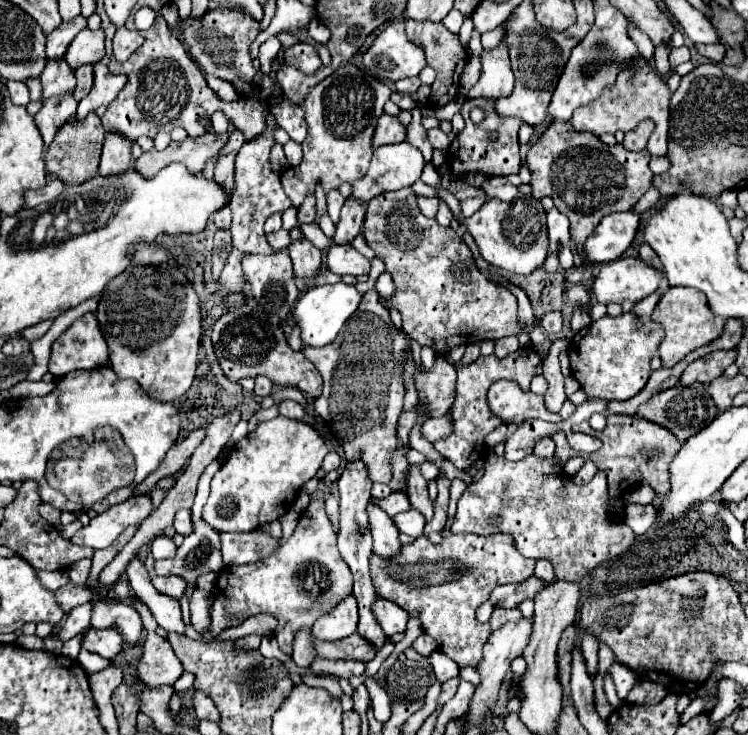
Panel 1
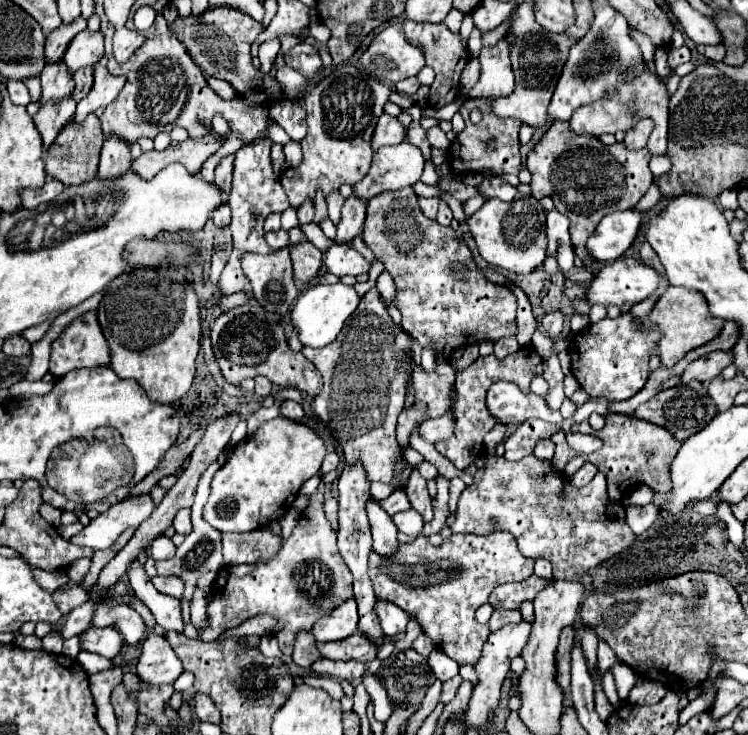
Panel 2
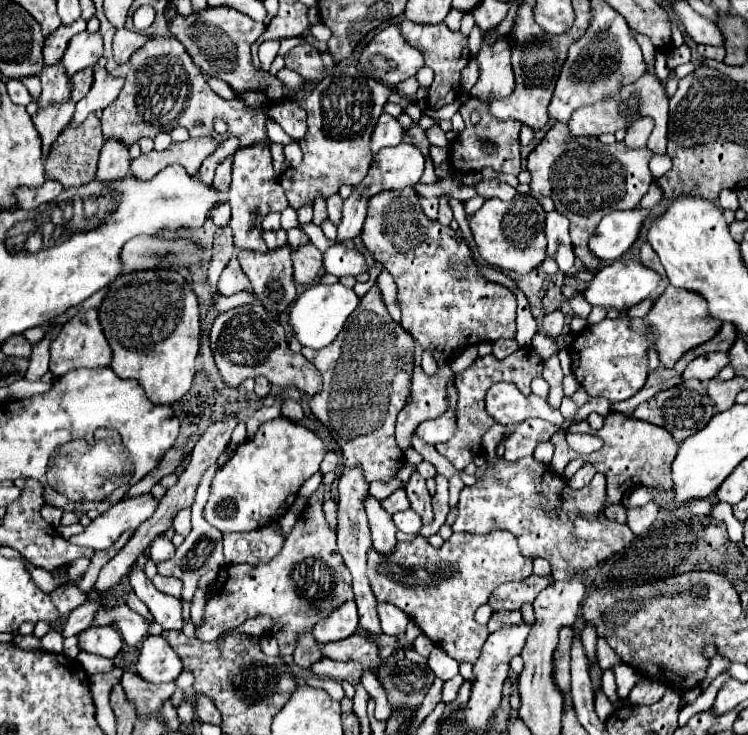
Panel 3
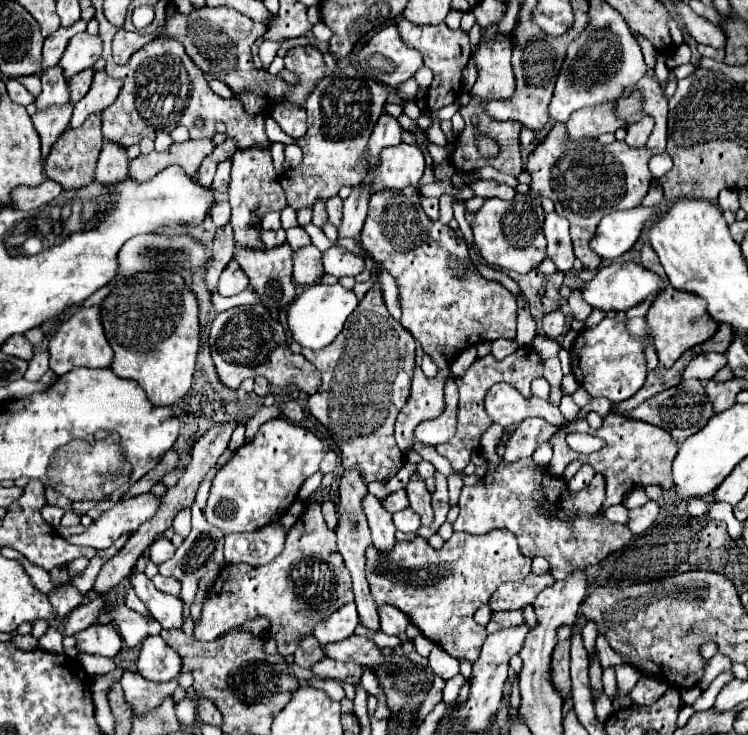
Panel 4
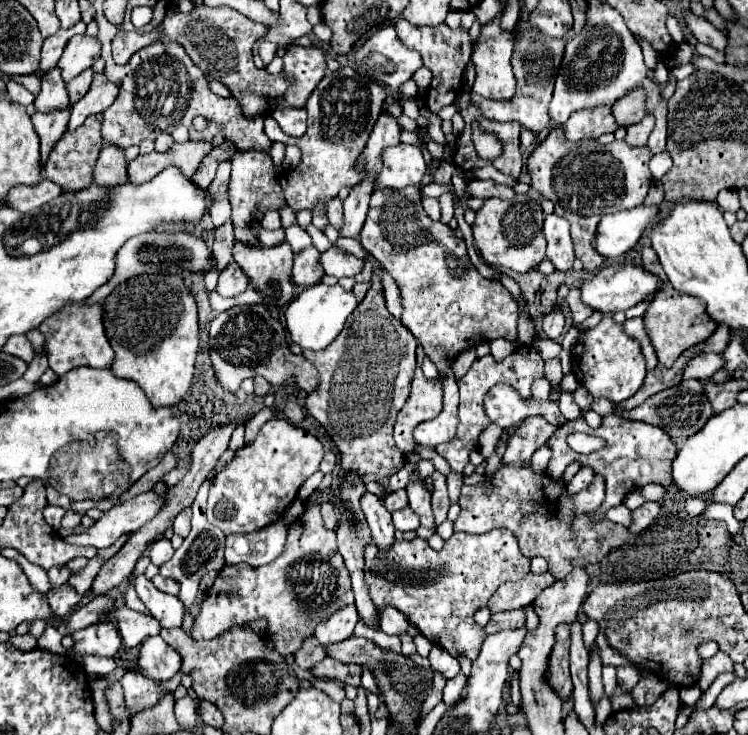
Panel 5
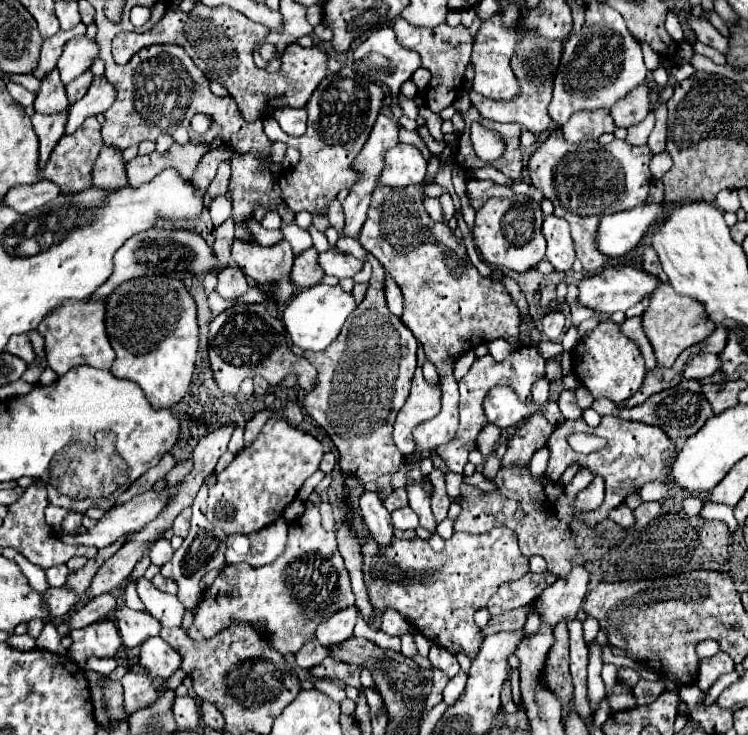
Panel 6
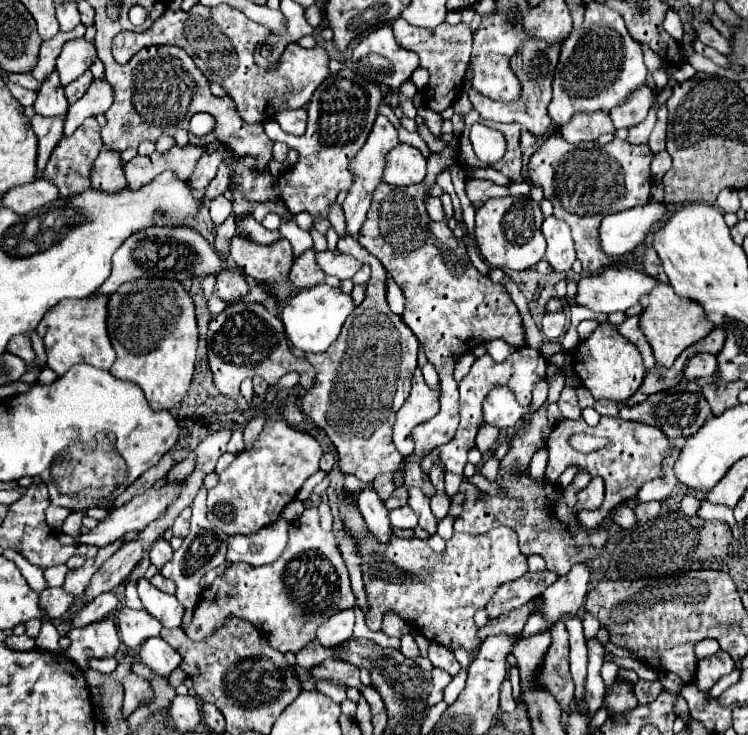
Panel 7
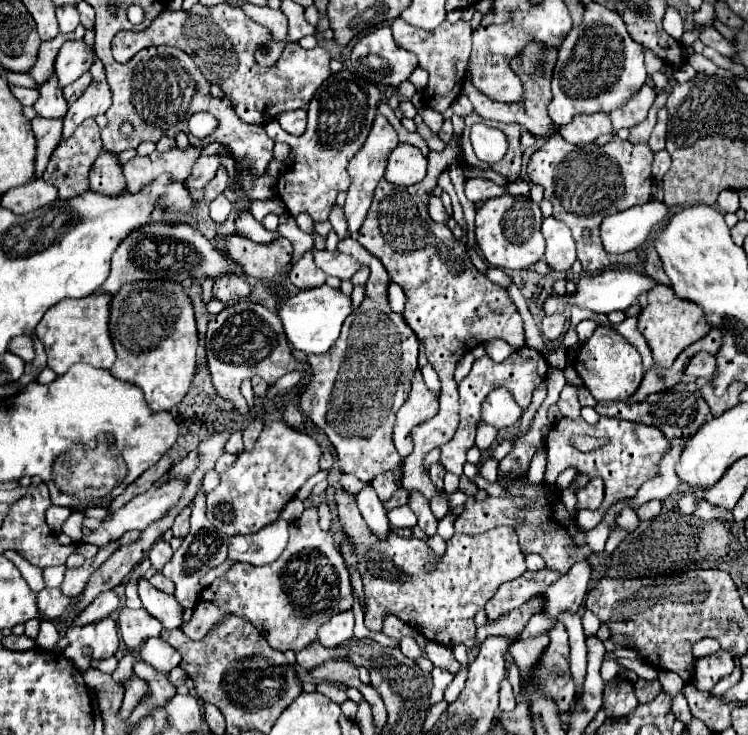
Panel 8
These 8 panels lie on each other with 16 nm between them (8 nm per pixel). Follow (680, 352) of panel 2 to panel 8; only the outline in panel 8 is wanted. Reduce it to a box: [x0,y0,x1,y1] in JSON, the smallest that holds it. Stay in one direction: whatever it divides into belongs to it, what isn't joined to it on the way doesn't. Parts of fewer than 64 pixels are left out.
[638,284,712,366]

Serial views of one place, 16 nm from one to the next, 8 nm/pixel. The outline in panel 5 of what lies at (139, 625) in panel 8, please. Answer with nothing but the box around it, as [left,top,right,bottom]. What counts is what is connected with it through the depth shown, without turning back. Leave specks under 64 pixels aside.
[98,606,162,648]

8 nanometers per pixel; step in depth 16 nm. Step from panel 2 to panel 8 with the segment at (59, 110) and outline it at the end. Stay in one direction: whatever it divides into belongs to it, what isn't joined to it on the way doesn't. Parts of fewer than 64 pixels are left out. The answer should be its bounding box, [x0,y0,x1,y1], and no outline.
[32,116,62,178]

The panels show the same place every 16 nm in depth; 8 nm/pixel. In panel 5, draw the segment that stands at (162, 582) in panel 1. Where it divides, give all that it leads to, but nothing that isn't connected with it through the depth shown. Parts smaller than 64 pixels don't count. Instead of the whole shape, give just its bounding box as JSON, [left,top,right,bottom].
[152,574,180,594]

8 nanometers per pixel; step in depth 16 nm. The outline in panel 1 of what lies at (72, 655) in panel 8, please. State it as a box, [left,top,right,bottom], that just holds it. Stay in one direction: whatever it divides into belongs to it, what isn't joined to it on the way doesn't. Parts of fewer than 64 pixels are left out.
[82,628,122,660]

